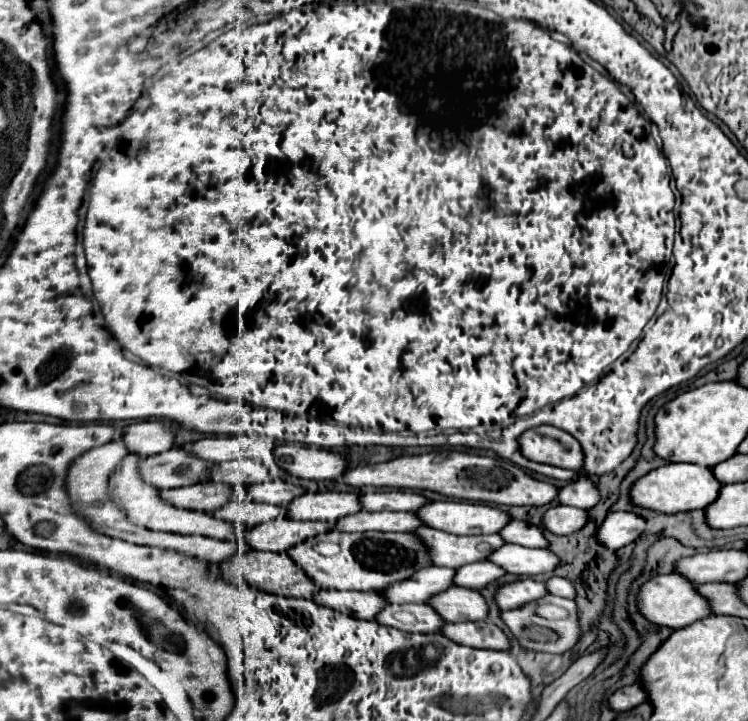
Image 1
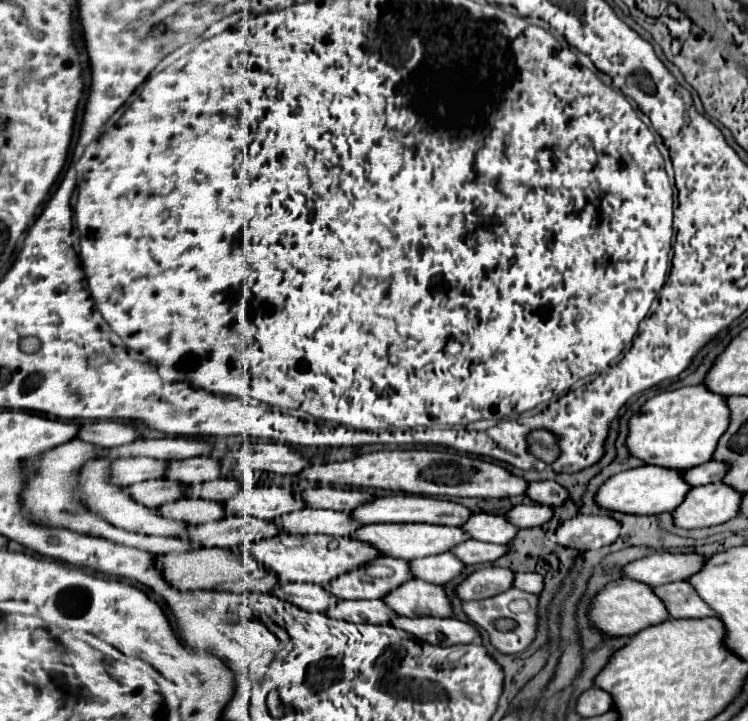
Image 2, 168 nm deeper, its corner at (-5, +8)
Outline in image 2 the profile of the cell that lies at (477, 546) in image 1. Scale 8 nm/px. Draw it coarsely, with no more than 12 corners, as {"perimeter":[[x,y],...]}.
{"perimeter":[[370,524],[350,538],[412,560],[468,540],[460,528]]}

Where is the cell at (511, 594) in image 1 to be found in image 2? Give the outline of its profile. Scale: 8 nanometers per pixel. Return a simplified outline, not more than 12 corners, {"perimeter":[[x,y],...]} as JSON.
{"perimeter":[[484,566],[456,588],[458,600],[480,600],[512,588],[512,570]]}

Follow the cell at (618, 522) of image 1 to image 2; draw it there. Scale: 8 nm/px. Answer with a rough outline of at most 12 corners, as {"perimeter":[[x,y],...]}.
{"perimeter":[[574,516],[554,544],[578,552],[610,546],[620,524],[610,516]]}

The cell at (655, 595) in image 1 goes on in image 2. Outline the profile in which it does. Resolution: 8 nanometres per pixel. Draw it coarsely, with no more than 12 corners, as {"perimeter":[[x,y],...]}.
{"perimeter":[[612,580],[590,600],[604,636],[632,636],[666,620],[650,586]]}

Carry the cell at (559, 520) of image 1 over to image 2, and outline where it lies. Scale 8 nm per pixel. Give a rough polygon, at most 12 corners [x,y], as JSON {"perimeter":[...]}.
{"perimeter":[[514,506],[504,514],[518,528],[542,526],[550,506]]}

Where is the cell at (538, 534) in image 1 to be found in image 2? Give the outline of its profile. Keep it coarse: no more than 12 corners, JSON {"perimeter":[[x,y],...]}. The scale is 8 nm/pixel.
{"perimeter":[[472,514],[460,528],[472,540],[506,544],[518,532],[506,518]]}

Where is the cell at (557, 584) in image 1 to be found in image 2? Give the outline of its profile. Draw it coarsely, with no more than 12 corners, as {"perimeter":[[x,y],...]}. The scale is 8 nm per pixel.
{"perimeter":[[516,572],[514,588],[538,594],[542,576]]}

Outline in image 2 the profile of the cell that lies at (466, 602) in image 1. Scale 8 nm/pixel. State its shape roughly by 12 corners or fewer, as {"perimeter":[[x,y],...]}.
{"perimeter":[[410,580],[386,594],[398,616],[452,616],[442,586]]}

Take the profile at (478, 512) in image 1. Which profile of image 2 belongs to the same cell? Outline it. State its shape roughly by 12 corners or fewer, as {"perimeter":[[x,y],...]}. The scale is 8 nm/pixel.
{"perimeter":[[412,494],[378,496],[350,512],[364,524],[460,526],[462,504]]}

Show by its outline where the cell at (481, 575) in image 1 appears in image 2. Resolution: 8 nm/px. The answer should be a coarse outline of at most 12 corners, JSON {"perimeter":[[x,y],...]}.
{"perimeter":[[452,554],[410,560],[416,580],[446,584],[464,564]]}

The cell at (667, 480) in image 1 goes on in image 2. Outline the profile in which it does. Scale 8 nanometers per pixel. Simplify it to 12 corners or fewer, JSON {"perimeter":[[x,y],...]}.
{"perimeter":[[640,466],[608,478],[594,502],[636,516],[672,512],[680,470]]}

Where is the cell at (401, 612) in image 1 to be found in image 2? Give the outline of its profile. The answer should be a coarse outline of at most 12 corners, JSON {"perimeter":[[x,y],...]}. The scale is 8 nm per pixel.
{"perimeter":[[338,600],[322,614],[354,624],[396,616],[382,600]]}

